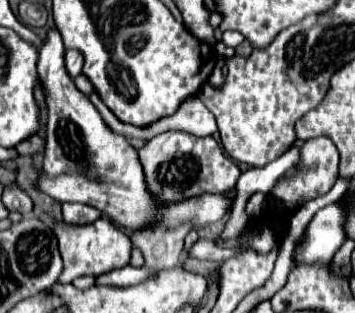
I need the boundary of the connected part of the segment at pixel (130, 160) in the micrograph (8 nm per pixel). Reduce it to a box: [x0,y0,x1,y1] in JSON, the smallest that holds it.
[37,29,235,231]

